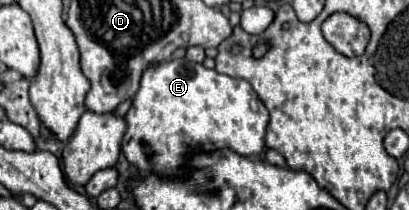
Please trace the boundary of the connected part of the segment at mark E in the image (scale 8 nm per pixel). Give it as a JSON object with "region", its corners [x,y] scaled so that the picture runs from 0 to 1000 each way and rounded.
{"region":[[[455,276],[411,286],[352,343],[342,429],[308,533],[313,619],[298,724],[347,838],[372,819],[406,857],[450,848],[465,829],[460,771],[479,724],[562,705],[587,743],[631,743],[645,714],[655,571],[650,505],[601,381],[533,352]]]}

